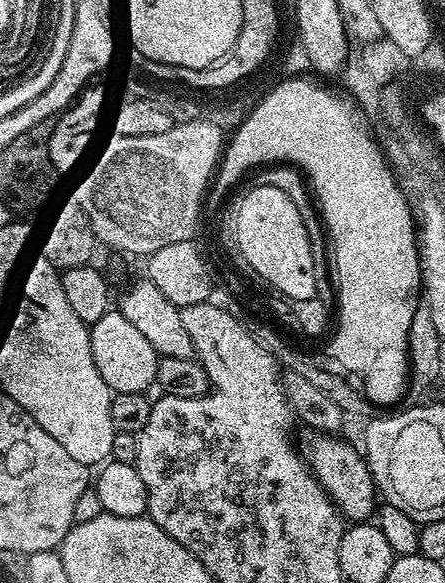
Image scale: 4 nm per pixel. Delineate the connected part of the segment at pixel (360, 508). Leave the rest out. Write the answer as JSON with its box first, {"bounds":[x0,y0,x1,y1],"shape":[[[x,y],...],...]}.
{"bounds":[305,435,377,523],"shape":[[[315,435],[305,448],[305,460],[344,518],[351,523],[367,523],[377,513],[375,477],[370,469],[372,466],[360,450],[359,454],[349,442],[341,438],[339,435]]]}

